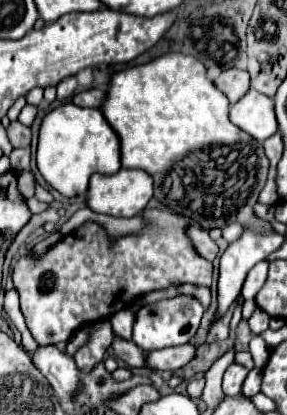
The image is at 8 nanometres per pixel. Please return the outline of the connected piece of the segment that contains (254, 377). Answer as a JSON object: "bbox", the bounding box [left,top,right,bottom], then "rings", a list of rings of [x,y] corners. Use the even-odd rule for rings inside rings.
{"bbox":[243,368,261,396],"rings":[[[253,368],[253,370],[249,372],[249,376],[245,378],[243,396],[255,396],[255,394],[259,394],[259,386],[261,386],[261,370]]]}

